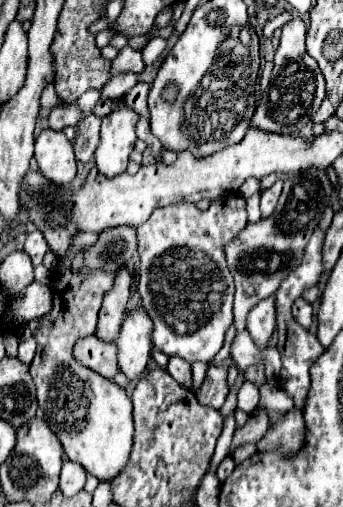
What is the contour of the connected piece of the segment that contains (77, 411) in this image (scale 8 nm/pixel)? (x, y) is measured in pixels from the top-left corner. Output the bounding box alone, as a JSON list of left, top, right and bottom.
[30,230,132,480]

